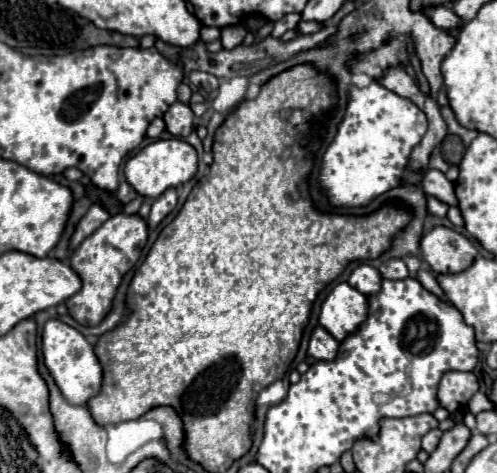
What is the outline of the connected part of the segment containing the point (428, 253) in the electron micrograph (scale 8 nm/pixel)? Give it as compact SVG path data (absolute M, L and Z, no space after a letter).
M436 226L426 232L420 240L420 250L422 258L436 274L462 272L478 254L466 236L446 226Z

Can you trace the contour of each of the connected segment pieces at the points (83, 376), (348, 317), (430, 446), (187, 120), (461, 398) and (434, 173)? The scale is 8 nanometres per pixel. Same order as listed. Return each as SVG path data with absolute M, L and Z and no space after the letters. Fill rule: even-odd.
M48 320L42 330L42 358L44 364L54 378L56 386L60 388L62 396L70 400L70 404L84 406L88 398L98 394L100 382L102 382L102 368L94 354L94 348L88 344L88 340L72 326L60 322L60 320Z
M336 284L320 306L320 324L342 342L366 320L366 296L350 284Z
M430 430L424 438L422 438L422 450L426 450L428 454L430 452L434 452L436 450L436 446L438 446L438 442L440 442L440 436L442 436L442 430Z
M174 102L166 114L164 114L164 120L166 120L166 128L172 136L178 136L178 138L186 138L190 132L192 132L192 124L194 124L194 112L190 110L188 104L182 104L182 102Z
M446 372L438 386L440 406L448 412L458 412L468 406L468 400L478 392L480 384L472 372Z
M426 170L426 174L422 176L422 190L430 196L436 196L448 206L456 206L454 184L440 170Z

